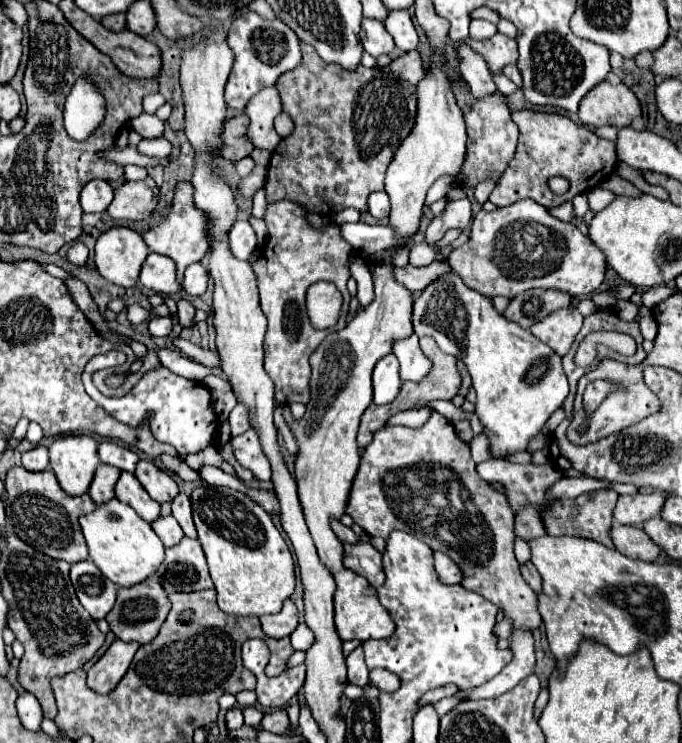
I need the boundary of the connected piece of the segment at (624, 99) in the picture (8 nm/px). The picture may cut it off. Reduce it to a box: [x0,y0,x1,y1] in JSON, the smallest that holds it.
[578,80,640,128]

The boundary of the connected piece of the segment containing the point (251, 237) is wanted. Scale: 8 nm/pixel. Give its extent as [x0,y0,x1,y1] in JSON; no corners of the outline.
[230,222,256,260]

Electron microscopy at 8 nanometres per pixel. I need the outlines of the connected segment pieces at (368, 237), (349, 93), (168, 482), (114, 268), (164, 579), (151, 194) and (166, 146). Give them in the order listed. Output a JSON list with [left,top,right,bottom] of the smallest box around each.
[[342,222,396,254],[264,44,426,214],[134,460,178,504],[94,226,148,288],[158,538,214,592],[108,178,160,220],[140,138,172,156]]

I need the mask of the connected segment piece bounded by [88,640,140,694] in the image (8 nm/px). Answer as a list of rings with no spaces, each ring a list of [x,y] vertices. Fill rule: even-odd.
[[[114,640],[104,656],[88,670],[88,688],[98,694],[110,694],[126,674],[140,644]]]

